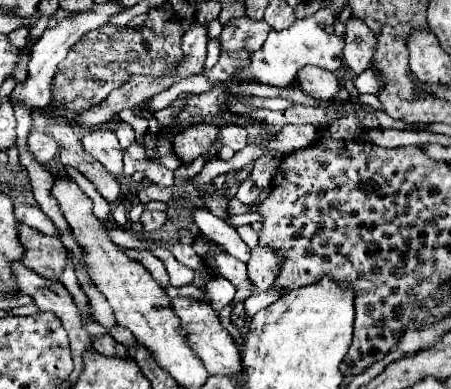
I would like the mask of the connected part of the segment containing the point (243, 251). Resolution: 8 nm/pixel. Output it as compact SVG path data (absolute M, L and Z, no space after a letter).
M192 208L192 218L194 224L200 228L200 232L212 240L216 240L218 244L222 244L228 254L232 254L234 258L242 260L244 264L250 260L250 248L246 246L246 242L238 236L236 228L230 226L228 222L216 218L214 214L210 214L206 208Z

